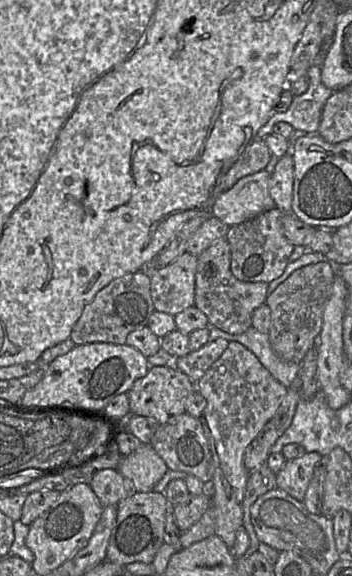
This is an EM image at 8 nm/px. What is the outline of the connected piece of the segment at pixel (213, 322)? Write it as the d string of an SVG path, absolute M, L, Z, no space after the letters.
M227 239L218 240L198 256L194 306L207 316L209 326L229 334L241 334L251 327L254 311L265 303L268 283L238 280L231 272L230 263Z

